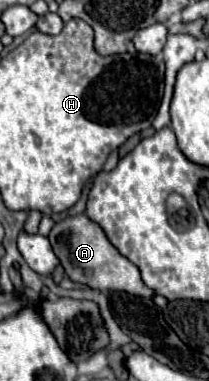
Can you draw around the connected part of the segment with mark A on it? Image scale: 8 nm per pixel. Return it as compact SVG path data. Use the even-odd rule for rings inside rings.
M85 213L65 217L63 221L55 223L55 227L49 233L49 241L55 249L61 267L65 269L65 275L71 281L85 283L87 287L97 291L125 291L135 297L155 297L155 291L143 283L139 267L133 265L127 257L123 257L107 239L101 225L91 221Z

